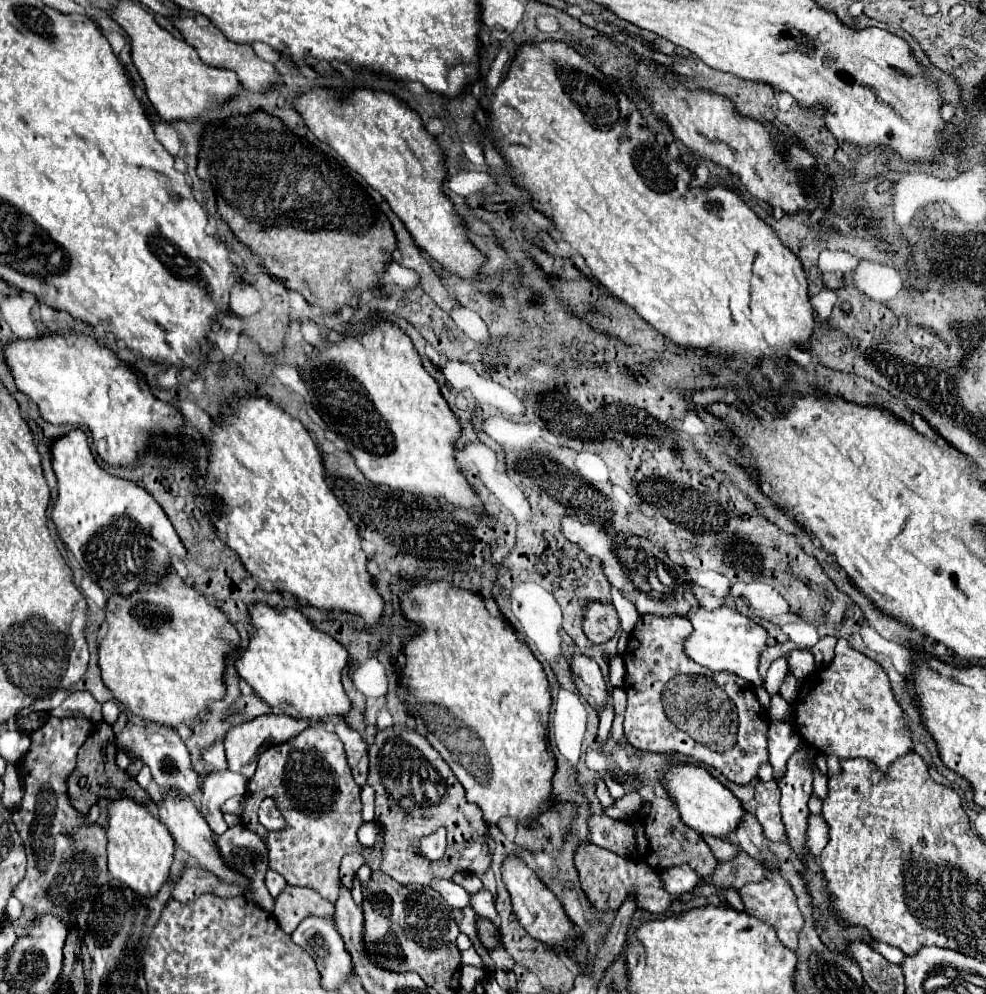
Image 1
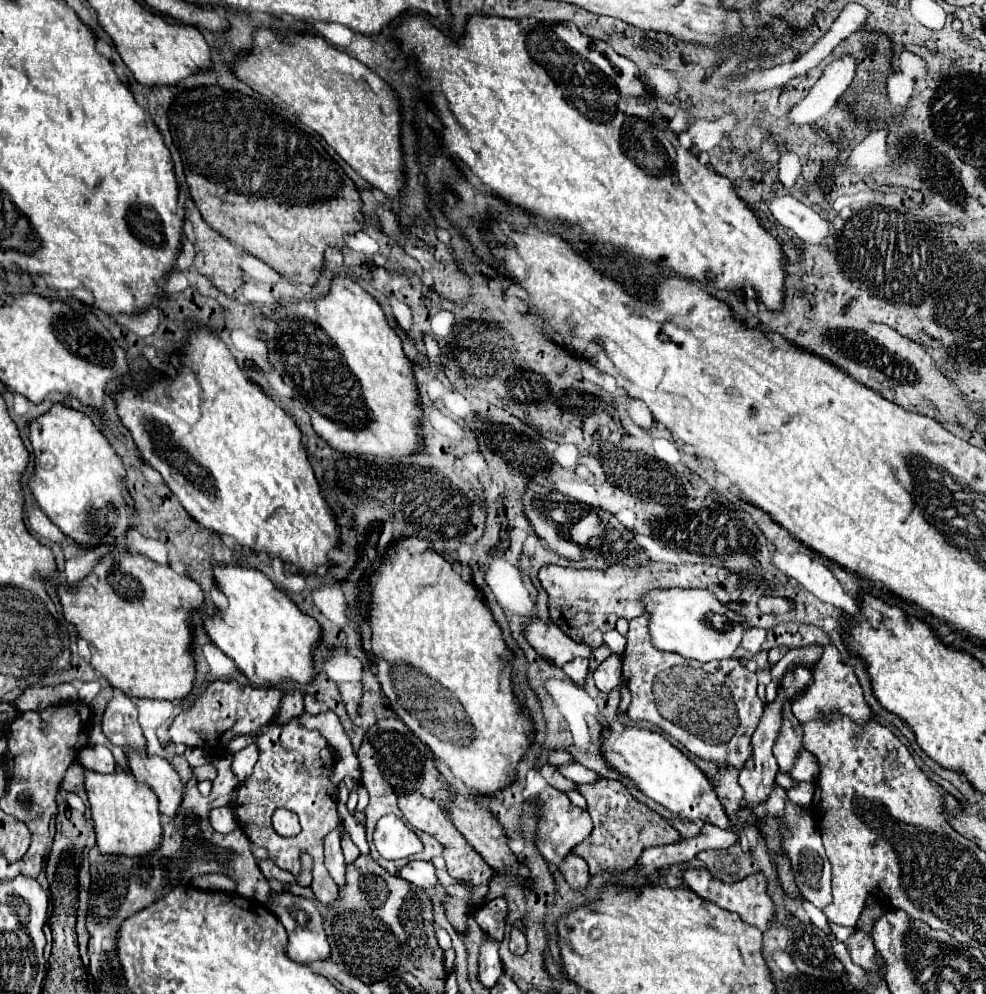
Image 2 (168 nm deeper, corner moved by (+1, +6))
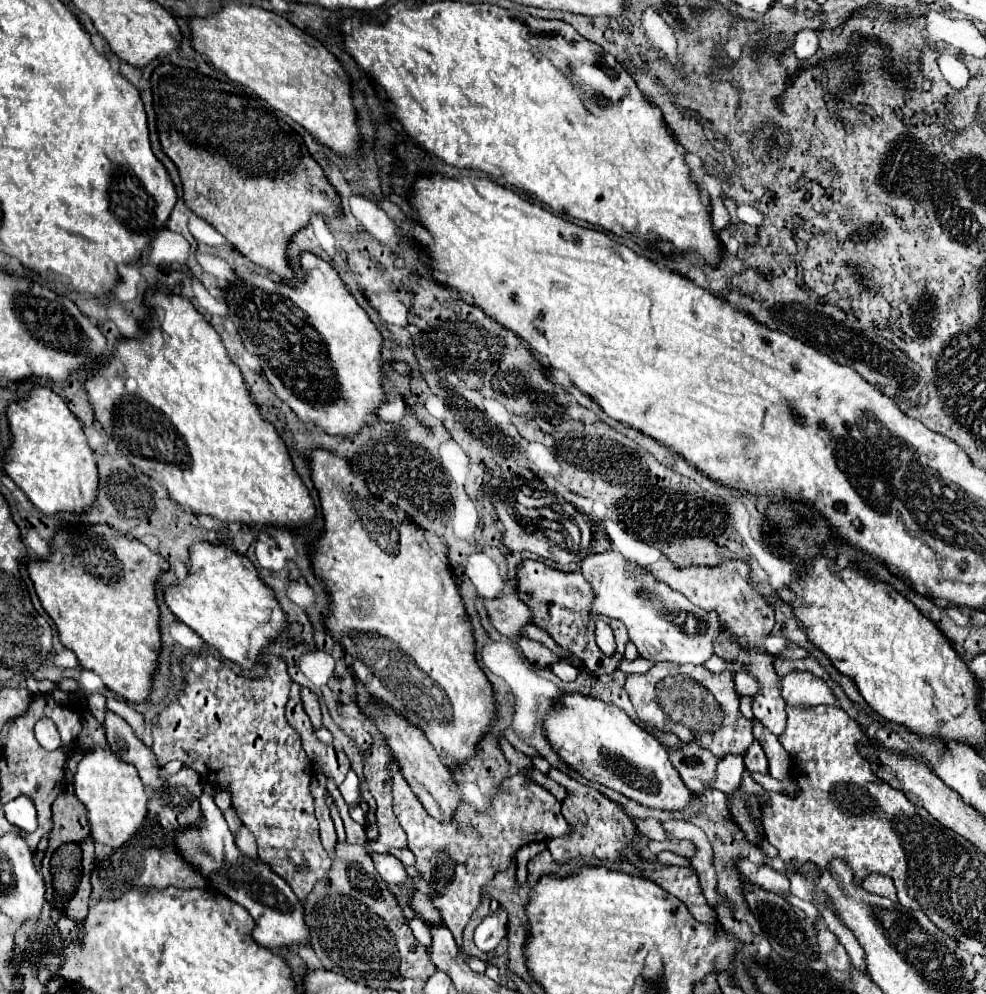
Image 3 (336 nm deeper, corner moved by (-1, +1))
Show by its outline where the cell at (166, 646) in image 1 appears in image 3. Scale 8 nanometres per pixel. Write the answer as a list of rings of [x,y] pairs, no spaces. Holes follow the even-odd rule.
[[[74,522],[74,524],[62,524],[62,528],[58,530],[58,534],[54,536],[52,540],[52,558],[48,562],[30,562],[28,564],[28,572],[30,572],[30,578],[34,582],[34,588],[36,588],[36,594],[40,596],[42,600],[42,606],[46,608],[46,612],[50,614],[50,618],[54,620],[56,628],[58,628],[58,634],[60,634],[60,642],[70,648],[78,660],[80,660],[80,666],[86,668],[86,670],[92,670],[96,672],[102,682],[112,690],[116,692],[118,696],[122,696],[124,700],[128,702],[134,702],[134,704],[140,704],[140,702],[148,702],[150,700],[150,694],[154,690],[154,672],[158,668],[158,658],[160,658],[160,652],[162,652],[162,632],[160,632],[160,606],[156,602],[156,578],[164,576],[170,568],[170,564],[156,552],[152,552],[146,544],[138,542],[136,538],[118,538],[116,536],[116,530],[110,528],[108,524],[84,524],[84,522]]]

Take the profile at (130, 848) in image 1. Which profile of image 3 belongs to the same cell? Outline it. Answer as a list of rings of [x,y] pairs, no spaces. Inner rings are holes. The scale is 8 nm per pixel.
[[[96,746],[86,752],[74,776],[74,790],[88,810],[92,838],[110,848],[120,848],[120,842],[128,842],[148,818],[148,796],[136,768],[122,762],[110,748]]]

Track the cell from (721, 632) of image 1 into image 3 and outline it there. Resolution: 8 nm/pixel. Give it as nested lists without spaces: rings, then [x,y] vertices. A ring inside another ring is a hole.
[[[610,550],[604,554],[592,554],[580,562],[580,572],[588,576],[594,592],[596,592],[596,614],[606,614],[610,618],[618,618],[626,624],[630,632],[630,640],[638,648],[638,656],[652,660],[652,662],[676,662],[676,664],[704,664],[708,658],[714,656],[714,642],[722,632],[722,624],[718,614],[712,610],[704,610],[694,606],[684,594],[674,592],[664,582],[656,582],[650,574],[640,574],[636,564],[626,562],[620,558],[618,552]]]

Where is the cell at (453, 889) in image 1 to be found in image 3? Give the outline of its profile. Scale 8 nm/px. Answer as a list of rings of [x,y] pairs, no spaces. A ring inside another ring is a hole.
[[[372,854],[372,860],[374,860],[380,876],[384,876],[384,880],[390,886],[404,884],[404,882],[410,880],[410,876],[406,874],[406,866],[398,858],[394,858],[390,854]]]

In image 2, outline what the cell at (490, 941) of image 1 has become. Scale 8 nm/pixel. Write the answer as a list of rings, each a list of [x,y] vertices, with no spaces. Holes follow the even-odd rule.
[[[448,897],[444,901],[444,909],[446,909],[446,917],[450,921],[450,925],[458,931],[458,933],[466,933],[466,919],[468,919],[468,907],[466,901],[458,899],[458,897]]]

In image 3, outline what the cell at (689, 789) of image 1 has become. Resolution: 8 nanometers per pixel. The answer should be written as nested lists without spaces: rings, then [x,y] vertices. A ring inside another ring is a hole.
[[[566,694],[558,708],[546,716],[544,730],[560,758],[590,782],[600,782],[658,810],[684,810],[694,802],[694,792],[688,790],[670,762],[668,750],[612,704],[582,694]]]

